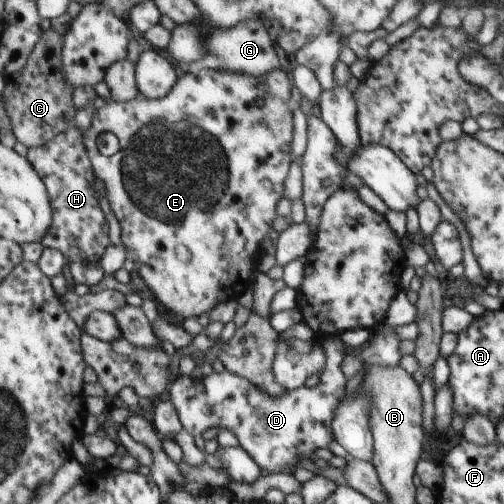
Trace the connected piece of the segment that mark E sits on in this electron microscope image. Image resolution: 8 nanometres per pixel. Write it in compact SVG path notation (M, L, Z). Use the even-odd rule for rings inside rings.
M280 67L260 77L227 69L201 69L197 73L183 72L165 98L150 99L140 94L131 102L114 102L95 110L91 126L84 131L86 147L94 164L94 171L105 184L107 199L119 222L121 241L126 248L128 258L139 267L140 276L156 296L155 300L163 304L169 315L175 314L182 321L193 316L198 317L211 312L217 304L225 300L234 298L239 300L243 293L253 290L252 277L255 272L261 272L257 264L263 256L261 242L263 238L269 236L273 228L273 220L277 218L277 204L285 194L285 180L290 176L290 168L294 164L291 152L294 137L294 104L291 100L293 86L293 81L289 80L287 72L281 70ZM103 132L111 132L119 140L120 149L114 155L103 156L95 143Z

